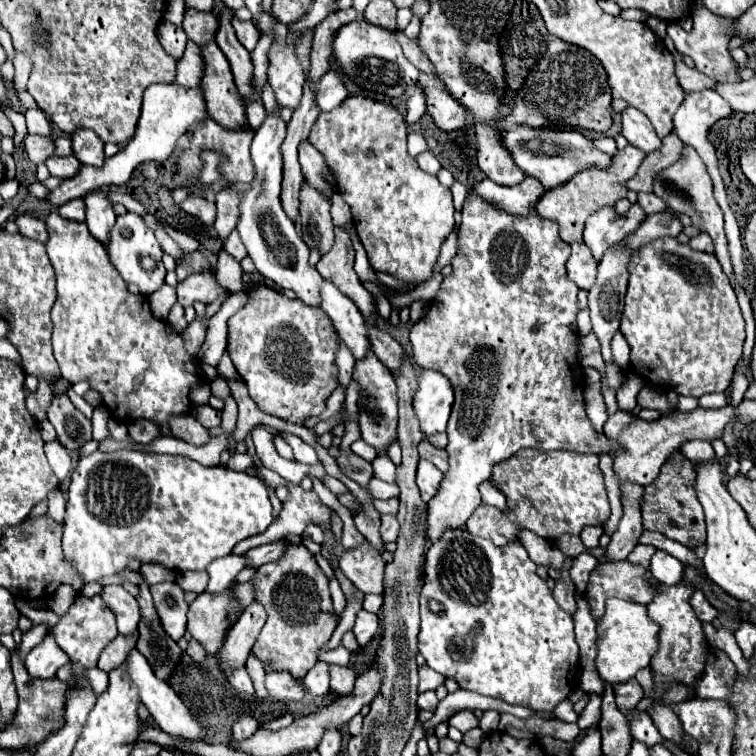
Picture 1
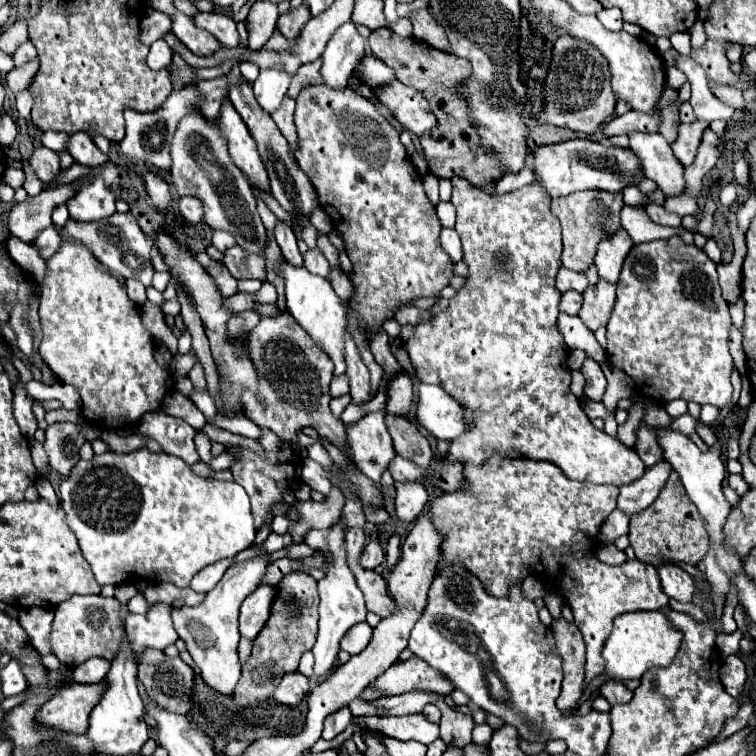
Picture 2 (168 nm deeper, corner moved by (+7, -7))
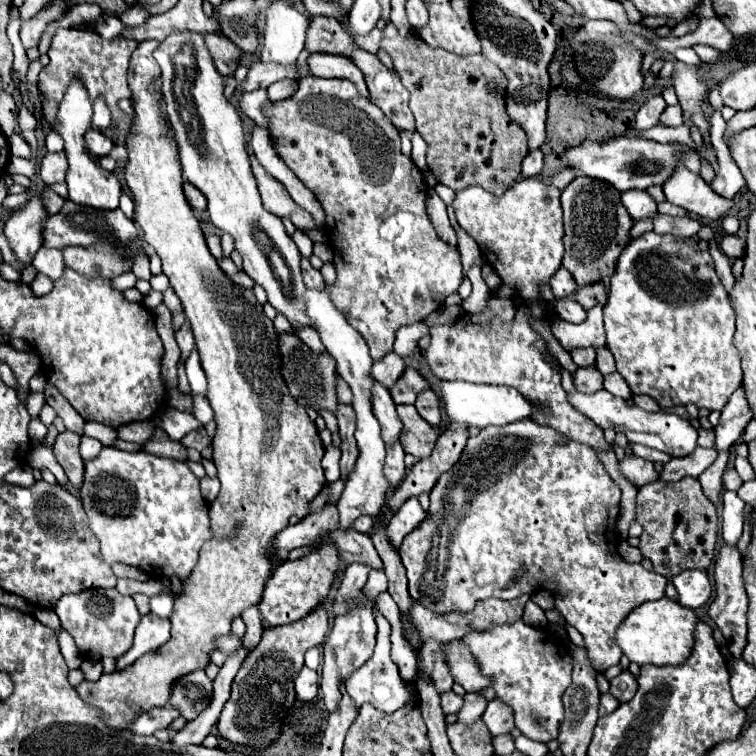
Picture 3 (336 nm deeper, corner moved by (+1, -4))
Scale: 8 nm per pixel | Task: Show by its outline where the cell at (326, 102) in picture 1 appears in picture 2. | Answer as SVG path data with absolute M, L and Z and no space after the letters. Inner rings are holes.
M355 23L341 25L329 39L323 51L321 77L323 85L331 89L345 89L348 79L357 67L357 59L365 53L365 39L357 33Z

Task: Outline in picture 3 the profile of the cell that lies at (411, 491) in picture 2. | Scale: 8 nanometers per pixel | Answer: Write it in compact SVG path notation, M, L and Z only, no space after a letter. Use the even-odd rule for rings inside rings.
M409 498L399 508L399 512L393 516L393 520L387 526L387 538L391 540L391 546L399 548L399 544L403 542L403 538L411 530L415 530L423 520L425 520L425 512L423 512L419 500L417 498Z

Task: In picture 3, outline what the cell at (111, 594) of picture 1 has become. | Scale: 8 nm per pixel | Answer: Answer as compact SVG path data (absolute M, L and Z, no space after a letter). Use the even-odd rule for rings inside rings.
M167 706L167 710L159 710L159 708L151 708L143 714L139 714L133 722L131 722L131 732L135 734L155 734L161 728L169 728L173 720L179 718L179 710L175 710L173 706Z

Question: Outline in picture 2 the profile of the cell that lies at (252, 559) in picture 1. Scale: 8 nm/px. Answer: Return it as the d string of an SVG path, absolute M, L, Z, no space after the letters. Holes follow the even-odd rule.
M291 543L289 547L285 547L287 549L287 557L289 559L303 559L303 557L307 557L307 555L313 555L315 551L311 549L311 547L307 547L305 543L301 543L301 545L295 545L295 543Z

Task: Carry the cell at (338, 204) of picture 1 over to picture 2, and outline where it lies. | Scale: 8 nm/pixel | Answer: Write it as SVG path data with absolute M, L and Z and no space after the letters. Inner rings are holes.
M319 247L315 249L309 249L305 255L303 255L303 267L309 269L311 273L317 273L321 277L327 277L329 275L329 263L323 255L323 251Z

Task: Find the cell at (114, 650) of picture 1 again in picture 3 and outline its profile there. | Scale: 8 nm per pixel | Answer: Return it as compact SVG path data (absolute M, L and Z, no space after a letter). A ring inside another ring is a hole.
M85 660L81 664L81 670L85 674L87 680L99 680L101 674L103 674L103 668L101 668L101 662L95 662L95 660Z

